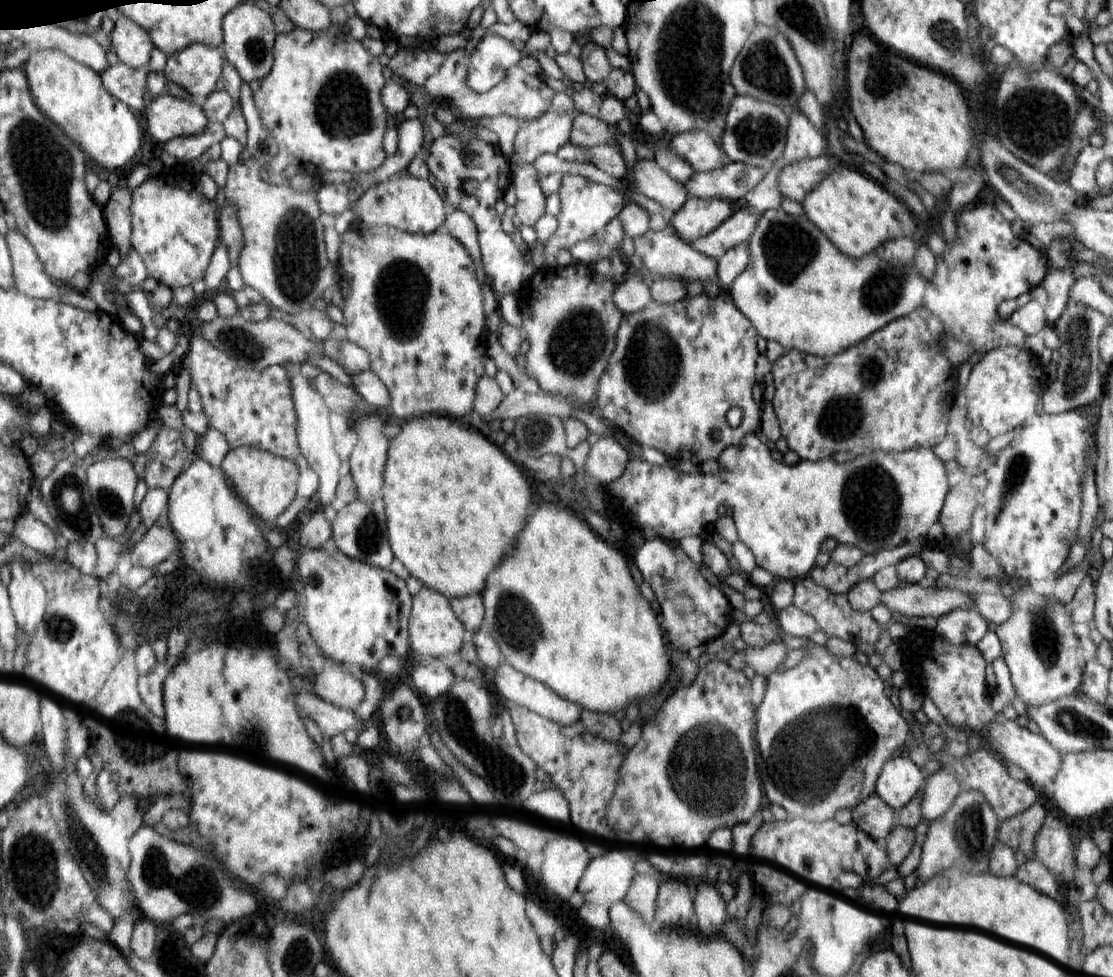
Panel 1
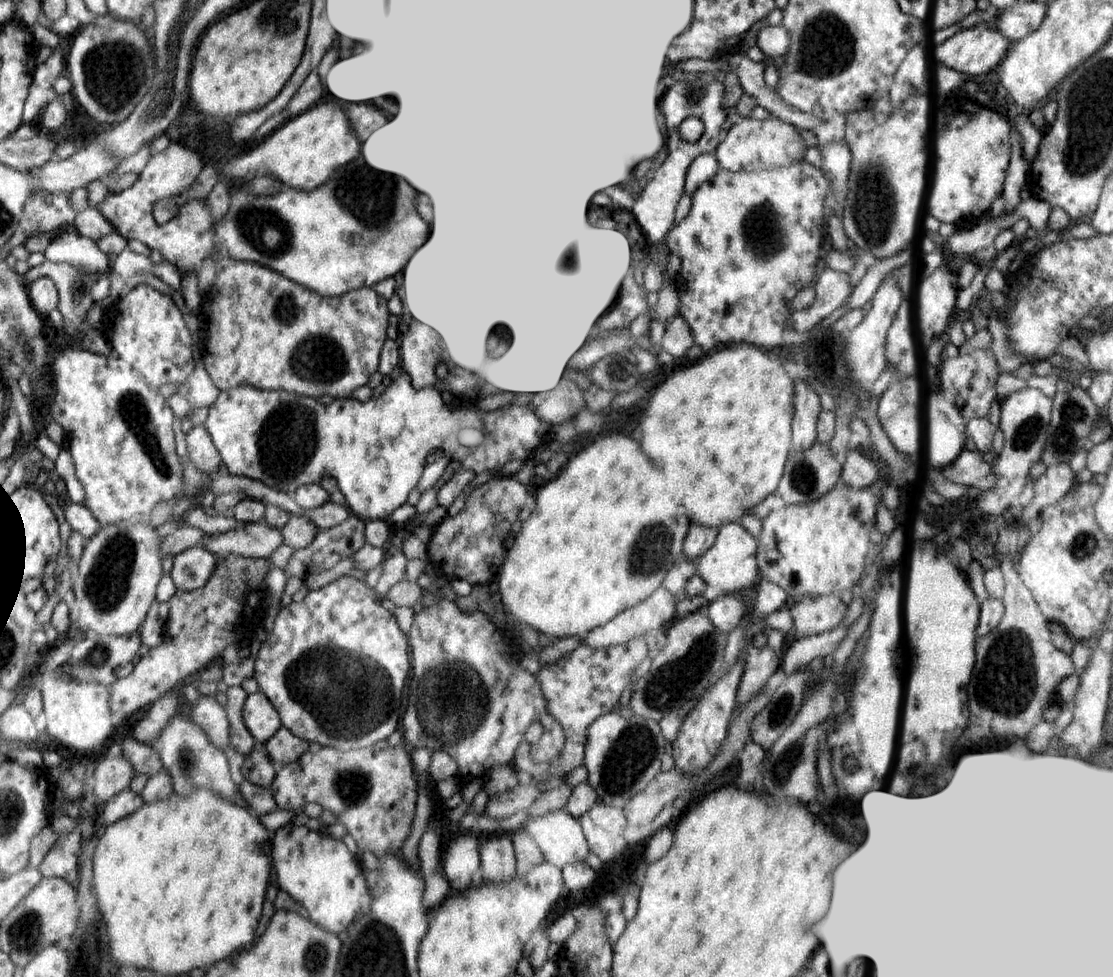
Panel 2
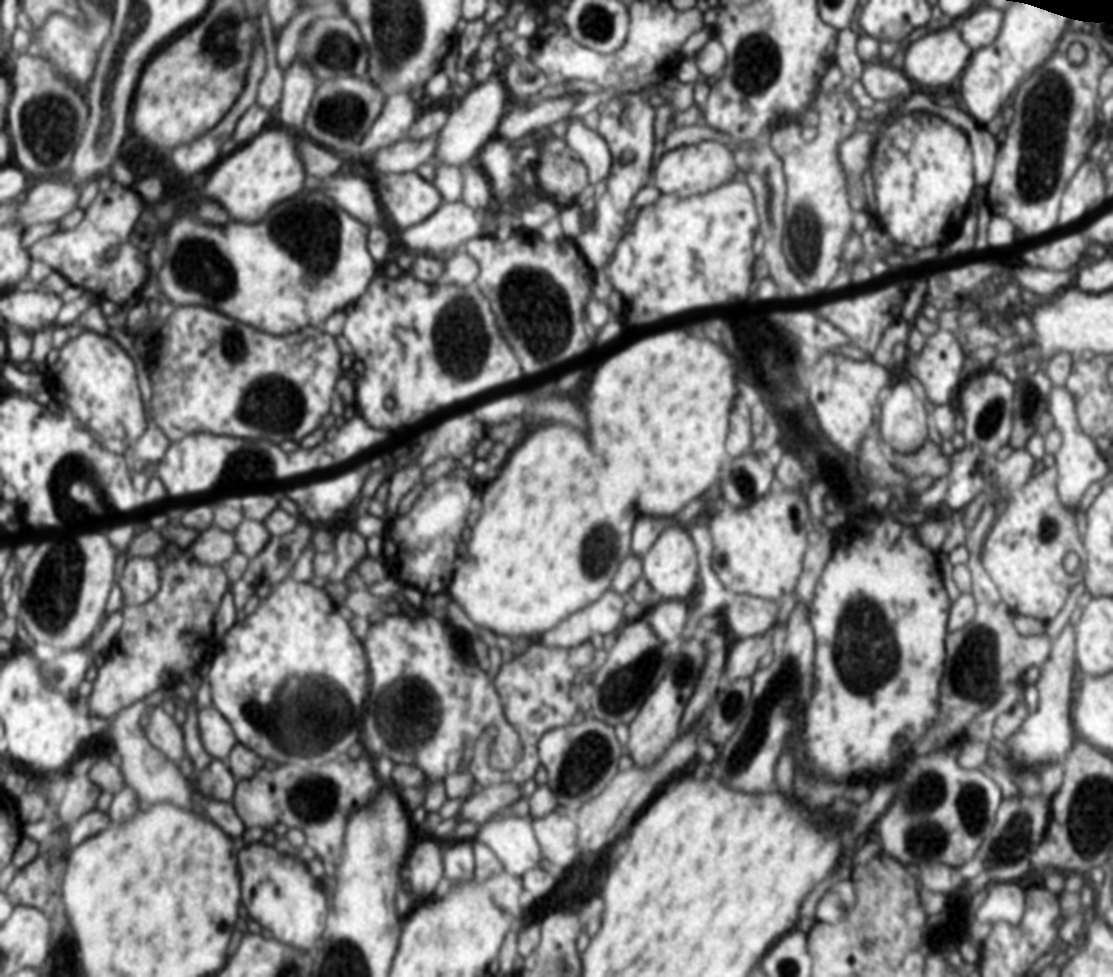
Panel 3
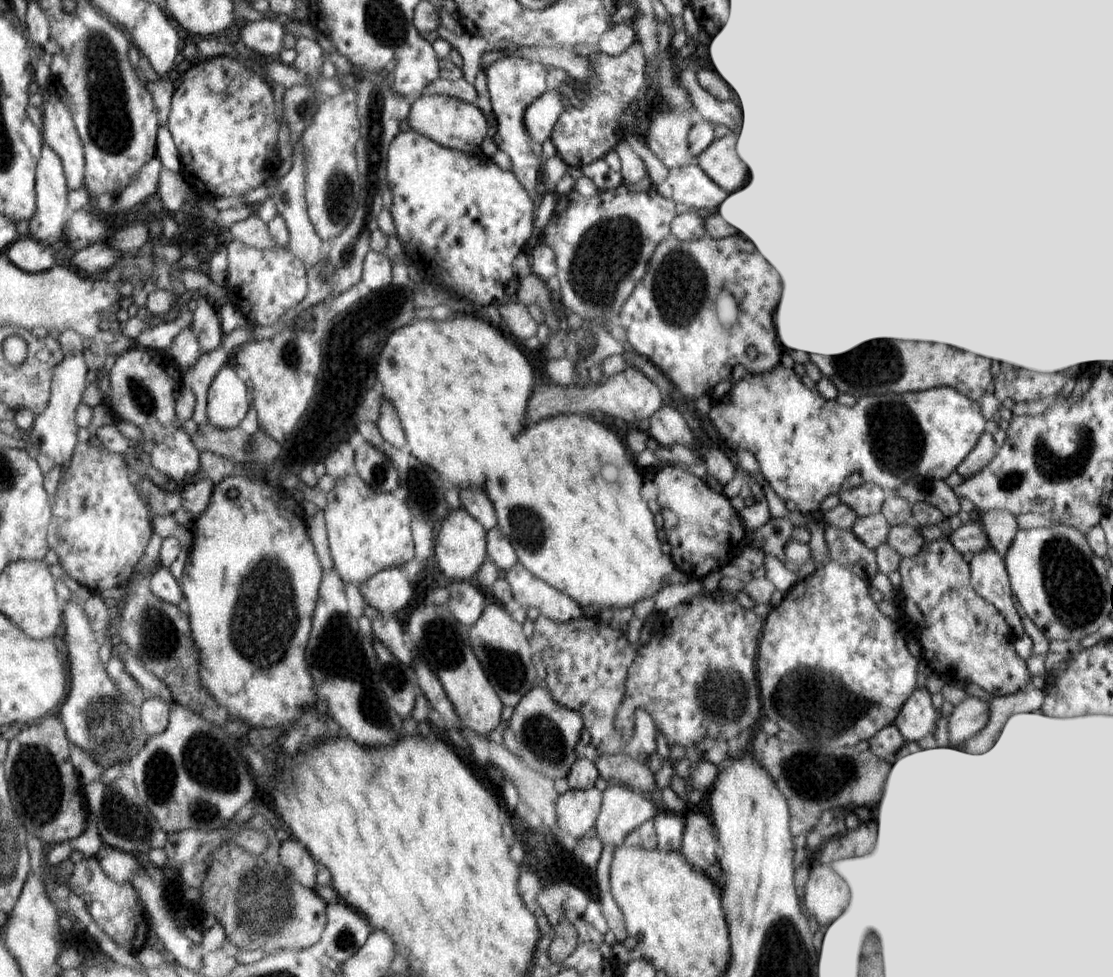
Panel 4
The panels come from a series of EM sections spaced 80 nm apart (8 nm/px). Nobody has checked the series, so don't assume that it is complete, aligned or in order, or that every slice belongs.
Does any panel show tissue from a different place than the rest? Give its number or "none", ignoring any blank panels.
none

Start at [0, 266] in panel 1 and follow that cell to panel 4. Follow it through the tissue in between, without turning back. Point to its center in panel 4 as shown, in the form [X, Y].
[51, 191]

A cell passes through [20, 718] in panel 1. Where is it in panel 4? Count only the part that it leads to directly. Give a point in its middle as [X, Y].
[24, 593]

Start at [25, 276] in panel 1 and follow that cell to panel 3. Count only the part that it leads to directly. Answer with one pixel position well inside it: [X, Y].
[1089, 185]

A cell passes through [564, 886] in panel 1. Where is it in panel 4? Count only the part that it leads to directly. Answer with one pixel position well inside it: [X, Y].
[575, 811]

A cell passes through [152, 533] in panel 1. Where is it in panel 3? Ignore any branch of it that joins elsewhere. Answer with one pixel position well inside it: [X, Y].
[930, 461]

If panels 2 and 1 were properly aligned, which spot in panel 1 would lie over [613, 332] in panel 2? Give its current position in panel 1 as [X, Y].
[550, 392]

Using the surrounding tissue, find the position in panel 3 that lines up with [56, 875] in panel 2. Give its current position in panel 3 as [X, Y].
[26, 907]

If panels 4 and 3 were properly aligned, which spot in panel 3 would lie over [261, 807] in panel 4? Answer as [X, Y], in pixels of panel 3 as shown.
[865, 836]

